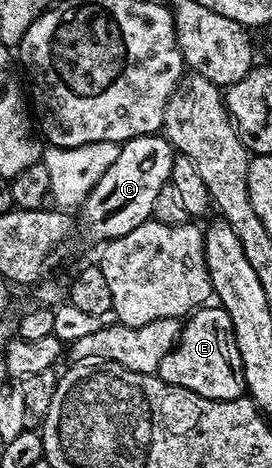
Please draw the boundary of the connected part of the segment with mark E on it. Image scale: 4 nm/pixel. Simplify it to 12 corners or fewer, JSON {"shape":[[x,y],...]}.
{"shape":[[224,307],[186,316],[157,374],[206,399],[244,398]]}

